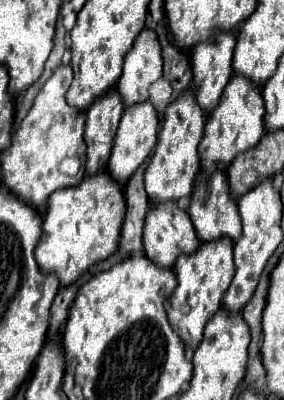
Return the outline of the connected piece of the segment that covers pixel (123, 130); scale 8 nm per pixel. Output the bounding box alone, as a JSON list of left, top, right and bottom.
[108,102,158,184]

